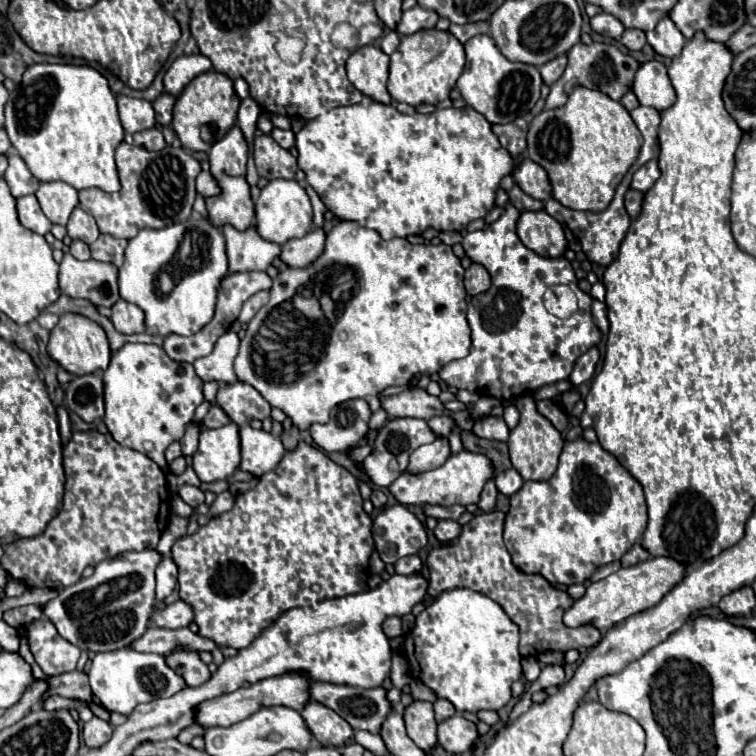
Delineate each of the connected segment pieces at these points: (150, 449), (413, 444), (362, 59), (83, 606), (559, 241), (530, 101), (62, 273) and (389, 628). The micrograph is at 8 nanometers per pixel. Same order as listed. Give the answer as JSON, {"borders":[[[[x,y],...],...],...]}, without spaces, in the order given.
{"borders":[[[[125,344],[111,356],[109,368],[103,372],[105,384],[105,426],[109,434],[123,446],[143,452],[161,468],[167,468],[165,448],[181,440],[187,424],[193,420],[195,408],[203,402],[203,380],[191,364],[171,360],[161,346]]],[[[391,418],[385,426],[381,426],[377,430],[377,436],[373,440],[373,452],[361,462],[361,466],[375,486],[387,488],[397,476],[401,476],[405,472],[411,452],[415,448],[423,446],[423,444],[431,444],[433,440],[437,440],[437,434],[429,428],[427,420],[421,420],[421,418]]],[[[377,44],[363,46],[349,56],[347,76],[361,94],[381,104],[391,102],[391,96],[387,92],[389,56]]],[[[157,550],[123,552],[121,556],[103,560],[101,564],[97,564],[95,572],[89,578],[81,578],[77,584],[63,588],[59,596],[41,606],[41,610],[45,618],[49,618],[51,624],[55,624],[57,632],[81,650],[109,652],[117,648],[127,648],[135,638],[139,638],[147,630],[147,622],[155,604],[155,568],[161,560],[163,556]]],[[[545,210],[521,212],[517,220],[517,236],[539,256],[557,258],[567,248],[561,224],[557,224],[557,220],[553,220]]],[[[489,34],[473,36],[473,40],[465,42],[465,52],[467,64],[461,78],[457,80],[457,88],[467,106],[475,108],[491,124],[509,124],[515,118],[527,118],[531,108],[539,100],[539,90],[543,82],[539,70],[531,64],[507,60]]],[[[65,253],[59,264],[59,288],[73,298],[85,298],[95,306],[111,308],[121,296],[117,290],[117,266],[99,260],[77,260]]],[[[397,616],[387,618],[385,624],[383,624],[383,632],[385,632],[387,638],[397,638],[397,636],[401,636],[401,634],[403,634],[403,630],[401,630],[401,618],[397,618]]]]}

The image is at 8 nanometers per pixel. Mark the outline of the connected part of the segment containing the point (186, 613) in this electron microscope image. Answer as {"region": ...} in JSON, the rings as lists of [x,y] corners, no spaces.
{"region":[[[175,600],[173,604],[169,604],[165,610],[159,610],[153,614],[153,622],[161,628],[185,628],[193,622],[193,610],[187,602],[183,600]]]}

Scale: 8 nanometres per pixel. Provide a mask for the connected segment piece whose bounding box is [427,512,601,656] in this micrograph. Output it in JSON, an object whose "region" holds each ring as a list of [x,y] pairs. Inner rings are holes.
{"region":[[[489,512],[489,514],[477,514],[471,522],[467,522],[463,526],[461,536],[451,542],[451,544],[443,544],[435,550],[429,552],[427,558],[427,568],[429,568],[429,596],[437,598],[441,592],[453,590],[453,588],[469,588],[475,592],[481,592],[485,596],[489,596],[493,602],[497,602],[505,614],[519,626],[519,654],[521,656],[539,656],[541,652],[547,650],[577,650],[577,648],[593,648],[597,644],[597,640],[601,640],[601,634],[595,626],[581,626],[581,628],[567,628],[563,624],[563,612],[573,604],[573,600],[567,596],[567,592],[563,590],[555,590],[543,576],[539,574],[523,574],[519,572],[513,562],[511,556],[503,544],[503,522],[505,522],[505,514],[503,512]]]}

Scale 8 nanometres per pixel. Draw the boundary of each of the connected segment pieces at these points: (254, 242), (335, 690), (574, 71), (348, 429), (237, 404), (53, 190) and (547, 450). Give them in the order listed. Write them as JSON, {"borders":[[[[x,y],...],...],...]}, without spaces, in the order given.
{"borders":[[[[225,226],[223,236],[229,260],[229,274],[247,270],[267,270],[267,266],[281,252],[277,244],[263,240],[255,228],[239,232],[233,226]]],[[[313,682],[311,700],[317,700],[335,710],[351,724],[353,730],[367,730],[371,734],[381,732],[381,724],[393,708],[383,686],[353,688],[347,684]]],[[[593,42],[589,46],[577,44],[567,52],[567,60],[569,62],[567,62],[565,74],[551,86],[551,92],[545,100],[545,108],[559,108],[561,104],[565,104],[567,82],[575,82],[577,86],[599,90],[599,92],[607,94],[611,100],[621,100],[627,92],[633,90],[633,76],[635,76],[637,68],[641,66],[641,62],[637,62],[631,54],[625,54],[615,44],[607,44],[607,42]]],[[[355,398],[333,408],[331,420],[327,424],[313,424],[309,432],[325,452],[339,452],[355,446],[365,436],[369,418],[369,404],[363,398]]],[[[245,382],[221,386],[217,392],[217,404],[239,426],[249,424],[255,418],[265,420],[271,414],[269,402],[251,384]]],[[[41,182],[35,192],[43,214],[53,222],[65,226],[73,208],[79,204],[77,190],[65,182]]],[[[531,396],[519,398],[515,406],[521,418],[519,424],[509,432],[507,440],[513,468],[523,476],[523,480],[549,480],[557,470],[559,454],[563,450],[563,436],[559,434],[557,428],[553,428],[553,424],[549,424],[549,420],[545,420],[545,416],[537,412],[535,400]]]]}

